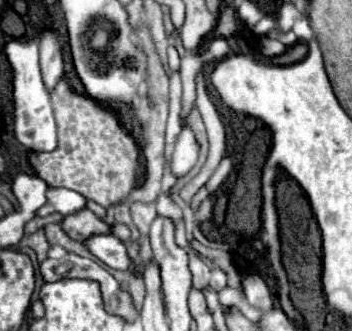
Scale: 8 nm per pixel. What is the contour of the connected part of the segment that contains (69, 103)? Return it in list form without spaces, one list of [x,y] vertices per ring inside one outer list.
[[[65,79],[59,81],[55,91],[47,91],[47,95],[53,107],[57,136],[59,131],[59,147],[51,155],[29,155],[37,175],[51,187],[67,187],[79,191],[103,207],[125,203],[129,191],[135,187],[139,151],[131,135],[127,135],[121,127],[117,115],[101,109],[99,103],[87,95],[77,95],[71,91]]]

